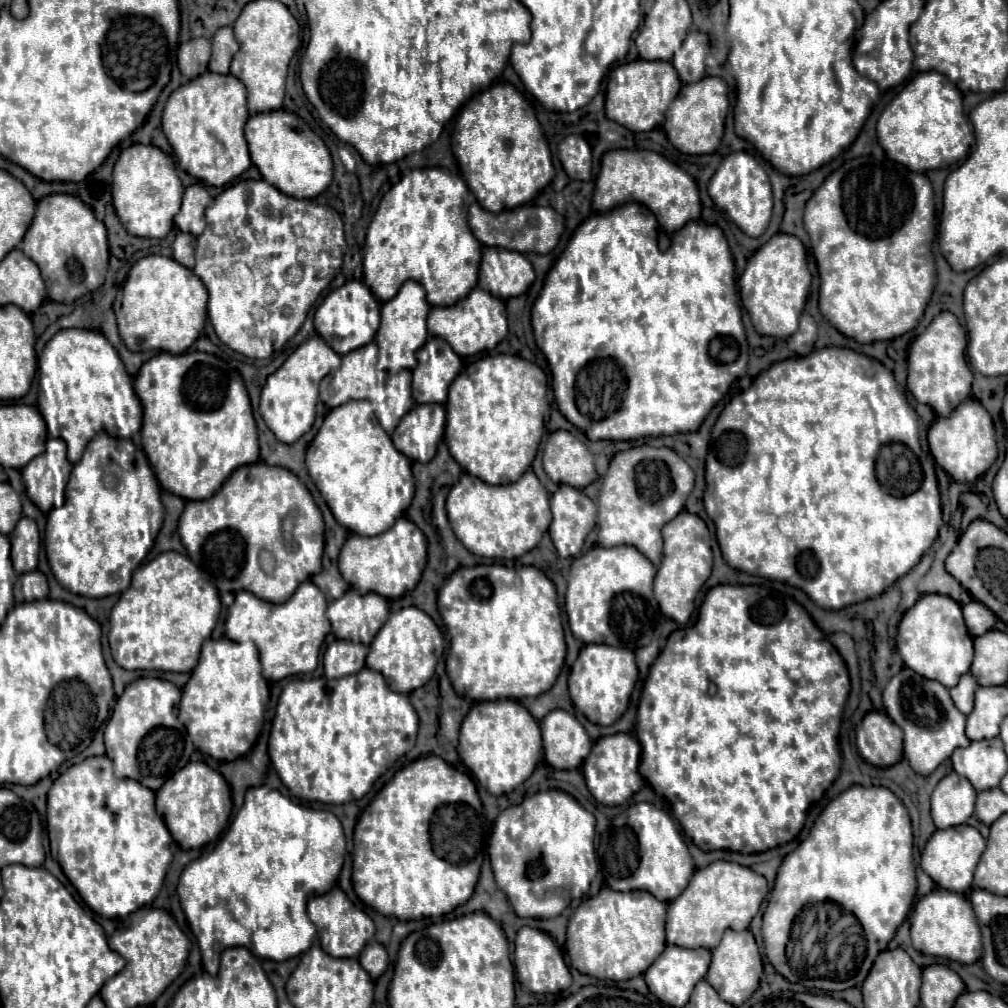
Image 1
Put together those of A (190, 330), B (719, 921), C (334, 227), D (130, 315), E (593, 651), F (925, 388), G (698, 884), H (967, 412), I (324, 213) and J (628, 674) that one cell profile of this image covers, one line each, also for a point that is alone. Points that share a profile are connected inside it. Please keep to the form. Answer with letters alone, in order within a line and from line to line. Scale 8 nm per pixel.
A D
B G
C I
E J
F
H

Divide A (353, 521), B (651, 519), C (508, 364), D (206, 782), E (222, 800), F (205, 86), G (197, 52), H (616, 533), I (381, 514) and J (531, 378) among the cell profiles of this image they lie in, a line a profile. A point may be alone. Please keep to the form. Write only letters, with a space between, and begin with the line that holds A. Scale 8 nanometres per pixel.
A I
B H
C J
D E
F
G

